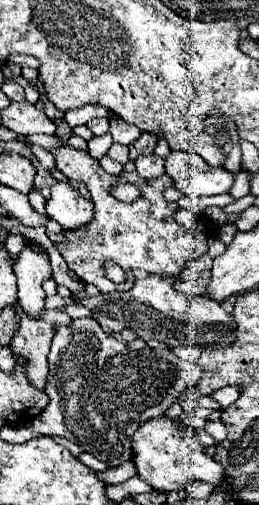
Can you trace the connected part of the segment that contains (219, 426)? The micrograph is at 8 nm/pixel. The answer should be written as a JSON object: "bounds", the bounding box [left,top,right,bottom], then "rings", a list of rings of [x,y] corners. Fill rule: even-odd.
{"bounds":[206,419,226,443],"rings":[[[208,419],[208,425],[206,425],[206,431],[220,443],[226,439],[226,425],[222,419]]]}

